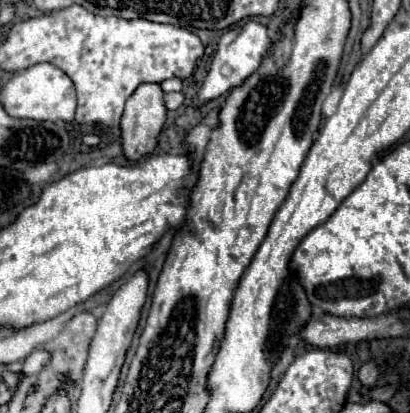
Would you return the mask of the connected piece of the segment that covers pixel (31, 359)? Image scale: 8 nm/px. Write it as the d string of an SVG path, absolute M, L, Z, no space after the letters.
M31 353L31 355L25 359L23 367L21 367L21 375L23 375L23 377L37 375L37 373L41 371L41 365L43 365L43 363L45 363L45 357L43 357L41 353Z

